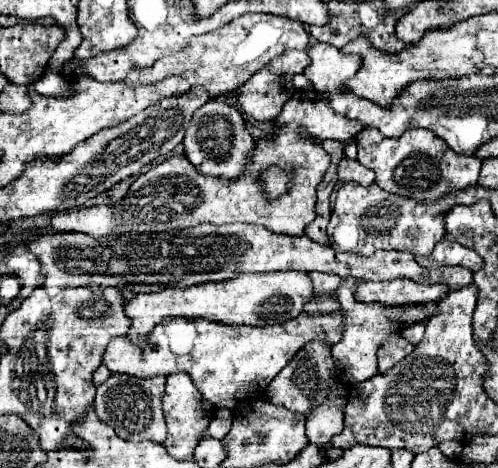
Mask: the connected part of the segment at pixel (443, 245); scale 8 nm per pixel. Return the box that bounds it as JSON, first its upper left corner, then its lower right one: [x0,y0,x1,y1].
[416,239,482,271]

